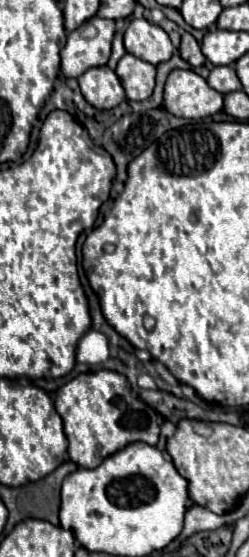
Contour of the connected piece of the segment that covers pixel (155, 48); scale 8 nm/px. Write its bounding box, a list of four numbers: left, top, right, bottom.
[124,19,174,65]

